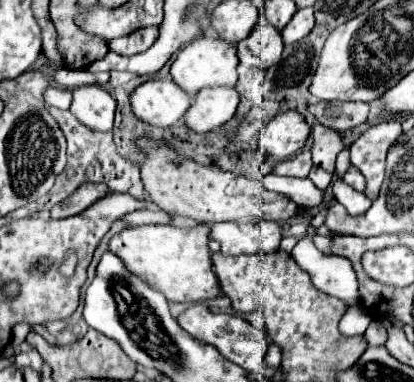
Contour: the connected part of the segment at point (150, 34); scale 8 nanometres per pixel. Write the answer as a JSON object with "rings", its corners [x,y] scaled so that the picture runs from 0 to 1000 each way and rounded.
{"rings":[[[379,68],[370,73],[341,73],[321,89],[312,89],[307,99],[283,99],[278,110],[263,115],[263,126],[292,147],[321,147],[321,141],[336,141],[336,136],[350,136],[355,126],[365,126],[365,115],[374,110],[379,99]]]}

